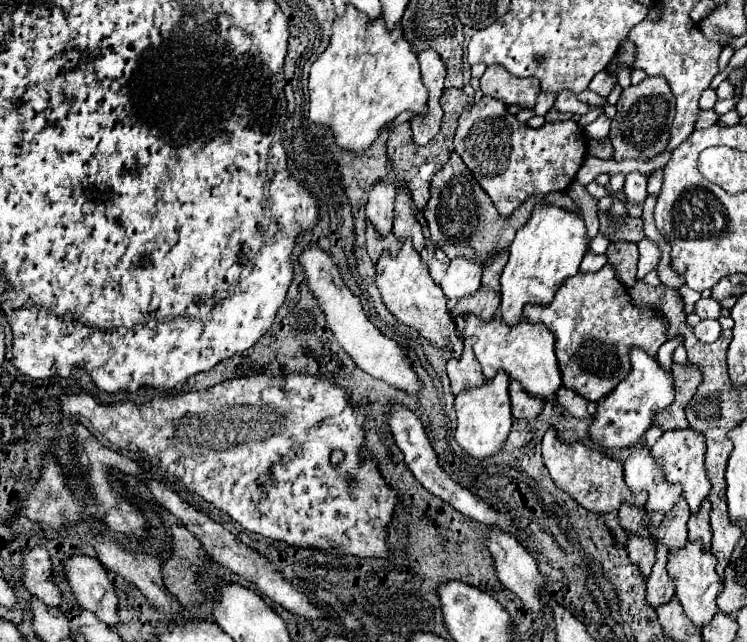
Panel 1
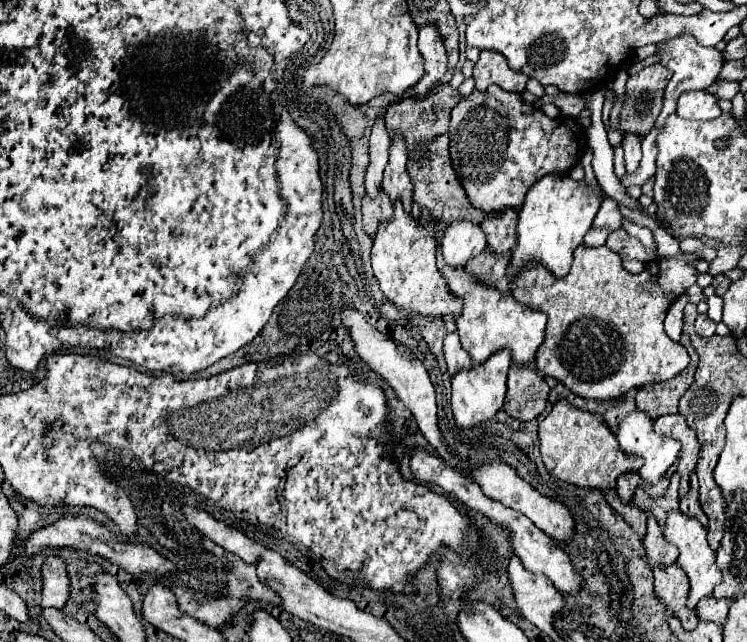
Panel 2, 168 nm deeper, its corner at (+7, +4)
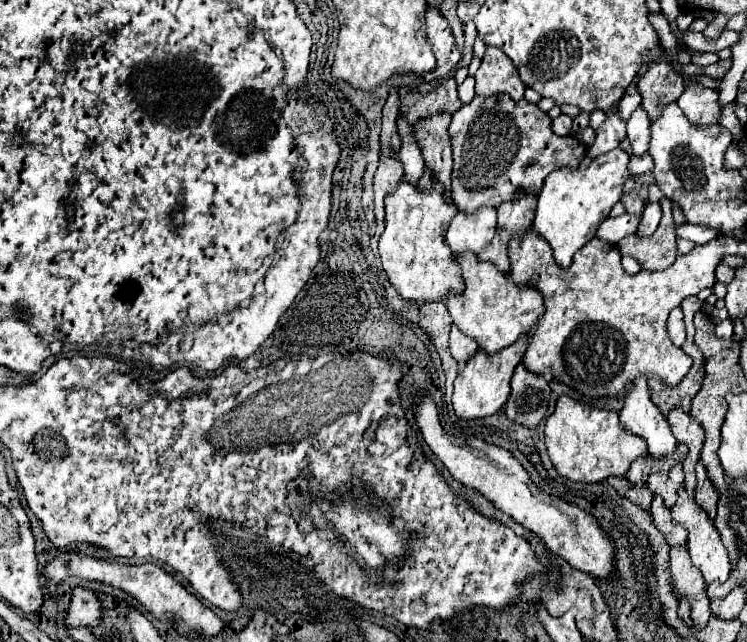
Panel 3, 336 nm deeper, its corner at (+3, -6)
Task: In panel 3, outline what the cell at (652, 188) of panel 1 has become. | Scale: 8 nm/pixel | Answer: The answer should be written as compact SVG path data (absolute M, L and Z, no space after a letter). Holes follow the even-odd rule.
M649 203L643 211L643 217L641 217L641 223L639 223L639 229L637 229L639 237L653 235L653 231L659 225L659 219L661 219L661 205L659 203Z

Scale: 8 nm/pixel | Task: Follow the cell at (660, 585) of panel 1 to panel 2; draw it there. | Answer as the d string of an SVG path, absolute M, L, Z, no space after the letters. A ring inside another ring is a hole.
M647 515L647 535L645 535L645 551L647 551L647 565L653 569L653 567L665 567L665 565L671 565L677 561L679 557L679 551L675 545L669 545L665 543L663 539L663 533L661 533L661 527L657 525L657 521L653 519L653 515Z

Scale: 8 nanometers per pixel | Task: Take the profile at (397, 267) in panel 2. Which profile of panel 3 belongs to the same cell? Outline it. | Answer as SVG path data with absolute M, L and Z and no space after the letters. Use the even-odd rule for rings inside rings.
M407 181L397 185L397 191L385 197L387 225L379 239L379 255L383 269L397 293L413 301L435 301L443 299L449 291L461 293L463 279L461 267L445 243L445 231L453 215L459 211L455 203L445 199L445 187L433 181L427 189L413 187Z

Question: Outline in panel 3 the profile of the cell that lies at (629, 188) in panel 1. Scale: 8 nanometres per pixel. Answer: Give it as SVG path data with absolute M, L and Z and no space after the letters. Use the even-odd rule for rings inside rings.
M637 107L633 115L627 121L627 137L633 147L633 155L643 155L649 149L649 139L651 139L651 121L645 115L643 107Z

